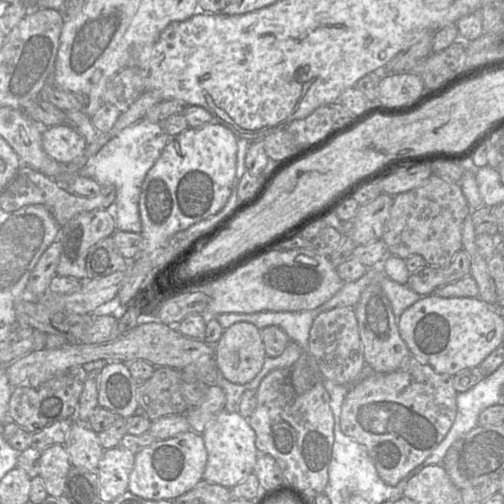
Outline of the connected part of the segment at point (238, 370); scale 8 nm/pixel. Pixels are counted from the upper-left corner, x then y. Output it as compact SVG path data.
M238 322L225 329L214 345L214 352L220 373L235 384L252 381L266 358L261 330L248 322Z

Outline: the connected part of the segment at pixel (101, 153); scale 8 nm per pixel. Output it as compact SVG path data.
M142 119L123 129L110 139L85 166L77 173L96 180L101 186L113 185L116 189L116 228L124 232L141 233L142 224L139 214L139 198L143 181L148 171L160 157L170 140L161 123Z

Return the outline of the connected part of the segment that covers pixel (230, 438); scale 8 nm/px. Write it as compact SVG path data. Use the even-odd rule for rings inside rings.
M222 410L208 423L202 437L208 454L204 480L231 489L253 473L259 455L256 433L248 419L242 417L238 411Z

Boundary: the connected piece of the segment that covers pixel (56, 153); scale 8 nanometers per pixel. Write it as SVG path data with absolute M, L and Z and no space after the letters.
M68 124L43 128L42 145L45 152L59 163L70 163L86 150L84 136Z

